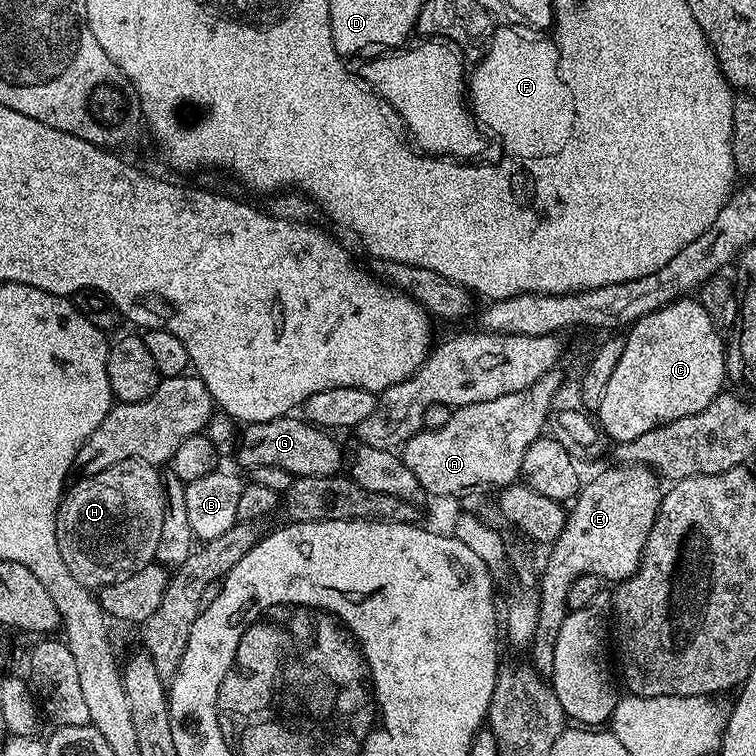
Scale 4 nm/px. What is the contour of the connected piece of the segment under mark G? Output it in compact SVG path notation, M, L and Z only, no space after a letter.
M278 417L270 422L247 425L235 441L236 460L245 470L258 466L282 466L290 470L293 478L298 476L334 476L344 464L344 452L336 445L335 435L323 428L296 417Z

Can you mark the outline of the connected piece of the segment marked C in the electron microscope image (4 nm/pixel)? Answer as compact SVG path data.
M696 298L675 300L627 329L622 358L618 358L618 366L614 366L614 375L606 385L598 413L598 423L609 441L633 440L658 426L698 414L698 410L706 410L726 384L726 340L720 337L720 332L721 329Z

